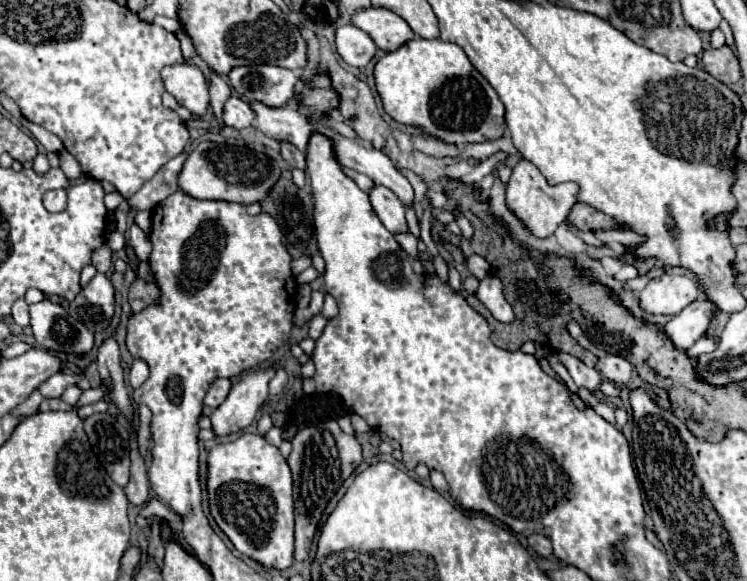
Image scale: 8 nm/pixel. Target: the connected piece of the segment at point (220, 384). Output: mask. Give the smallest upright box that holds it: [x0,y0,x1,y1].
[203,378,231,408]

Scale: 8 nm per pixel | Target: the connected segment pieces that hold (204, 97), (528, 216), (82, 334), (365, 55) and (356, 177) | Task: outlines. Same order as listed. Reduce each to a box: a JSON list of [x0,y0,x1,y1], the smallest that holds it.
[[161,62,209,116],[507,158,579,238],[29,300,93,354],[337,24,377,66],[343,168,373,192]]

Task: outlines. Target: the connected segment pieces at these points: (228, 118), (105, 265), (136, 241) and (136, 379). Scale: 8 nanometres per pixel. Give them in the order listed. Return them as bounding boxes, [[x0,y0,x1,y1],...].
[[223,96,253,130],[93,244,113,274],[129,224,153,260],[129,360,149,388]]

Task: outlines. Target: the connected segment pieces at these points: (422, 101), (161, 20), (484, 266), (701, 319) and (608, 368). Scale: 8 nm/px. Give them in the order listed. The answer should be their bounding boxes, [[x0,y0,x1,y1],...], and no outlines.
[[375,36,505,144],[155,16,181,34],[467,254,489,280],[663,298,717,350],[595,354,635,386]]

